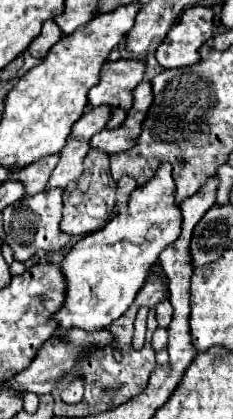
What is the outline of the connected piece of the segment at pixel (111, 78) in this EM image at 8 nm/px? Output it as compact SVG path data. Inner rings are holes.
M121 58L107 62L101 70L101 82L89 92L89 106L109 104L113 108L107 128L119 128L133 104L133 90L143 80L145 62L137 58Z

